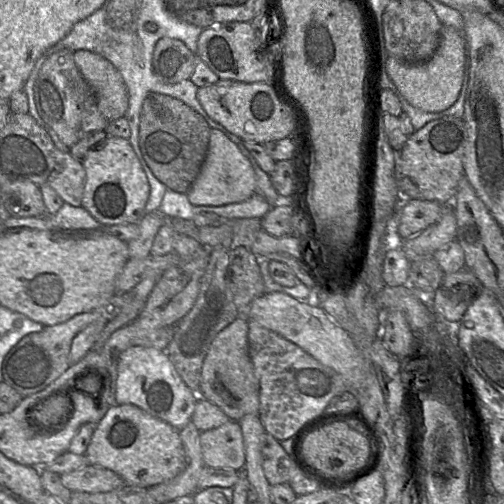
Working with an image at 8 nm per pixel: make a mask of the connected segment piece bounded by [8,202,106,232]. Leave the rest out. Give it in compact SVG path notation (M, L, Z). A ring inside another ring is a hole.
M66 202L54 214L45 213L39 217L10 217L10 232L22 230L101 230L106 224L97 221L82 206L72 206Z

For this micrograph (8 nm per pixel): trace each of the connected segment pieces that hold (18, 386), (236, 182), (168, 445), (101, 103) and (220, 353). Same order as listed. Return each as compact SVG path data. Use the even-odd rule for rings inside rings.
M108 302L96 310L75 315L68 321L46 326L41 331L22 338L4 358L2 363L3 382L9 384L23 397L35 394L60 377L70 367L70 348L73 338L86 326L100 319L111 320L120 313L122 306Z
M211 128L208 150L192 186L186 193L193 206L222 206L239 203L250 198L256 192L256 174L249 160L238 146L220 130Z
M132 404L114 405L107 411L101 421L95 425L86 457L90 465L102 466L118 474L125 485L142 488L150 488L169 481L185 467L185 451L180 430Z
M76 50L73 58L95 94L99 111L108 122L124 117L128 108L128 93L122 76L113 64L89 50Z
M238 317L214 338L203 361L200 392L203 398L218 406L232 420L258 414L260 385L249 356L248 320Z

